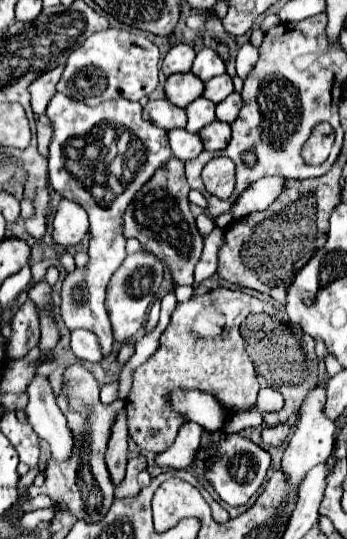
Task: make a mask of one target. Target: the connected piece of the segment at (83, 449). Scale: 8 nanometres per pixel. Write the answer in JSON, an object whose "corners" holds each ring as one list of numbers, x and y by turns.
{"corners":[[71,365,65,371,65,383,63,383,63,391,57,397,57,405,63,411,63,415,67,417,69,427,73,429,73,435,77,437,75,441,75,449,69,461,65,463,57,463,53,457,49,459,49,467,45,471,47,481,37,487,32,484,26,490,26,498,32,500,40,494,49,495,51,501,59,507,59,509,67,509,69,515,73,515,79,521,99,521,101,517,105,517,105,513,109,511,113,499,115,499,115,485,109,477,107,465,105,465,105,449,107,449,107,441,109,441,109,433,111,433,111,425,115,421,115,415,123,409,123,401,117,399,111,405,103,405,99,401,99,383,97,379,81,365]]}

